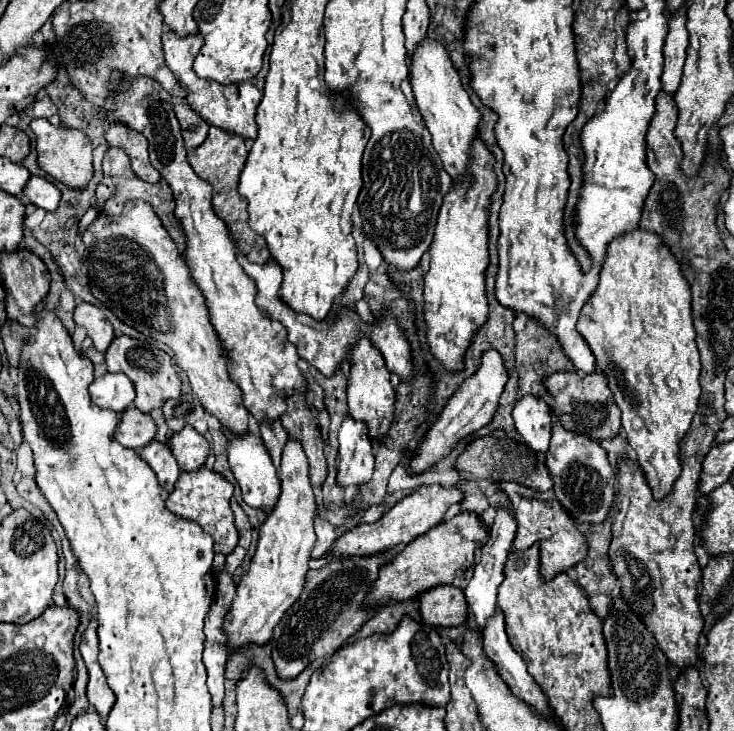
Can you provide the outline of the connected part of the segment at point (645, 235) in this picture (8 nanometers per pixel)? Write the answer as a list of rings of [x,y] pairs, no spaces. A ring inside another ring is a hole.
[[[635,228],[633,232],[621,234],[607,244],[597,290],[583,306],[577,328],[597,358],[597,368],[601,368],[601,374],[605,374],[615,402],[621,408],[627,440],[637,454],[637,464],[645,472],[653,496],[657,500],[663,498],[663,494],[667,496],[675,478],[681,474],[679,442],[683,440],[683,434],[687,434],[697,410],[701,394],[701,362],[695,344],[689,282],[683,278],[675,254],[663,246],[663,240],[657,234]]]

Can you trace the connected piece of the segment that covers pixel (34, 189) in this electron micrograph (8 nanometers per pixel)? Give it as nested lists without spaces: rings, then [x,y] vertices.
[[[31,176],[27,186],[23,188],[23,196],[37,208],[43,208],[47,212],[53,212],[59,206],[61,200],[61,192],[55,184],[51,184],[45,178],[39,176]]]

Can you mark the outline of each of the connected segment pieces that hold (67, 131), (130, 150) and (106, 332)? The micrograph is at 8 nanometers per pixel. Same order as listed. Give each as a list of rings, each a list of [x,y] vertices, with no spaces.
[[[35,120],[31,122],[31,128],[37,136],[37,162],[39,166],[53,176],[57,182],[69,186],[69,188],[83,188],[87,186],[87,182],[93,176],[93,166],[91,166],[91,142],[89,138],[81,132],[81,130],[73,130],[73,128],[55,128],[49,120]]]
[[[111,124],[109,130],[105,132],[105,138],[111,148],[121,148],[131,160],[133,174],[137,178],[143,178],[145,182],[159,182],[161,176],[155,172],[155,168],[149,162],[149,152],[147,152],[147,138],[123,124]]]
[[[79,304],[75,308],[75,324],[87,330],[87,336],[93,340],[93,346],[99,352],[105,352],[113,340],[113,326],[103,316],[103,312],[93,304]]]

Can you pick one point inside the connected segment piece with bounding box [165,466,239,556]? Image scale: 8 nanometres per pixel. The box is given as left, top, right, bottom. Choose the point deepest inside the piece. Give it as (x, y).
(203, 496)

